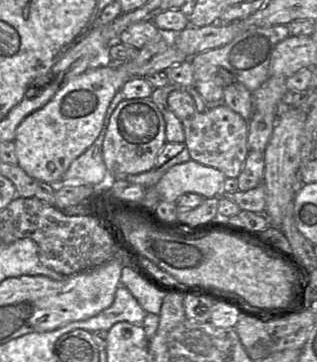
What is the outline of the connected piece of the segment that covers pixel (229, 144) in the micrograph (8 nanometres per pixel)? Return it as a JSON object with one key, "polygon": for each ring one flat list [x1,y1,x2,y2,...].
{"polygon":[[181,91,171,92,167,97,167,103,183,126,184,144,188,149,190,159,218,169,227,178,237,179,250,151,247,143,249,121,225,104,198,112,192,98]]}

